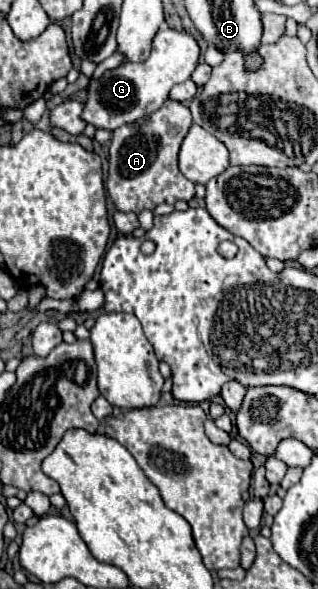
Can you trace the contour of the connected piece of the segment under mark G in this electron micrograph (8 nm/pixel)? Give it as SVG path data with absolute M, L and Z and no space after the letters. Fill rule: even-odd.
M160 29L154 37L148 59L140 63L126 61L116 69L104 71L100 79L90 79L86 89L88 99L80 115L82 121L86 121L88 125L94 125L96 129L114 131L122 125L130 125L138 119L144 119L146 115L162 107L162 103L168 99L168 93L174 85L190 79L192 71L196 69L198 55L200 55L200 49L192 35L176 29Z

